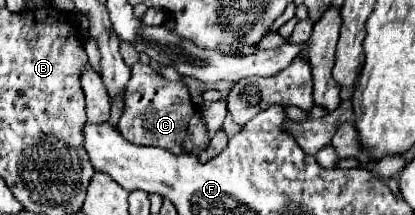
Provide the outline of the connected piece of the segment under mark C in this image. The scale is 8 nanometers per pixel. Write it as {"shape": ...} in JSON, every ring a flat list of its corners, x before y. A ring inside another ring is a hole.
{"shape":[[134,63,132,79,126,89,124,115,120,117,120,131,124,131,126,139,140,145,162,147,170,153,190,153,194,147,208,147,210,139,206,135,202,115,198,107,190,101,190,89,184,81,168,81,158,71,154,71,148,63]]}

